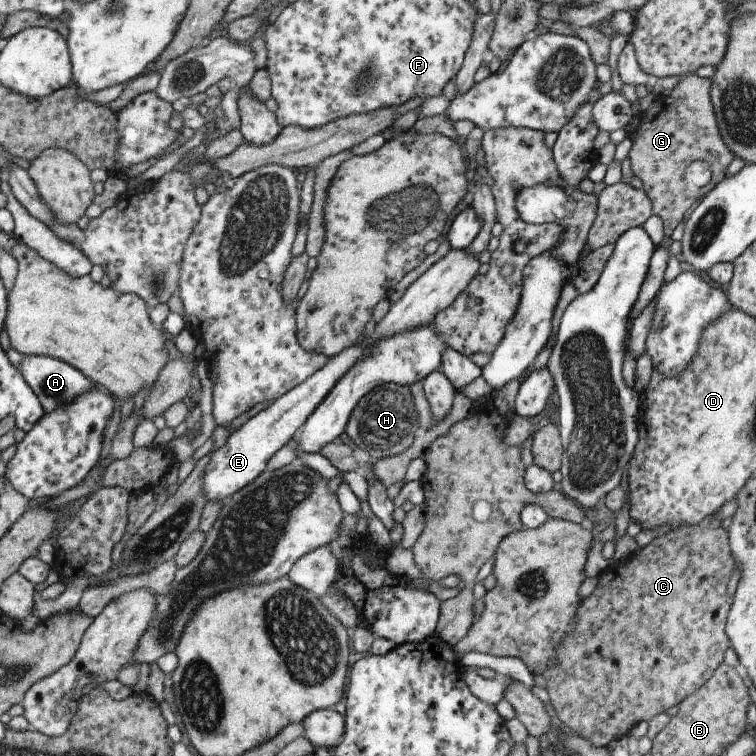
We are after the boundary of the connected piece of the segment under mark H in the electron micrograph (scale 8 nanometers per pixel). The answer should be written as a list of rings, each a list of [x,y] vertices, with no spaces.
[[[384,383],[378,385],[371,393],[362,397],[349,416],[345,432],[357,448],[365,450],[373,460],[393,457],[404,452],[414,442],[414,437],[421,434],[420,414],[417,412],[413,393],[410,388],[396,383]]]

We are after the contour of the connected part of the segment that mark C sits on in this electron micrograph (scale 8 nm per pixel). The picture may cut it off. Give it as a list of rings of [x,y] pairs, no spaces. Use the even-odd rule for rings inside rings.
[[[702,519],[690,529],[678,532],[672,530],[667,534],[656,537],[643,549],[638,549],[625,561],[612,561],[608,568],[598,577],[599,583],[593,592],[586,597],[577,611],[577,627],[572,633],[567,633],[565,640],[556,648],[559,662],[556,667],[548,667],[544,674],[547,682],[547,692],[551,704],[556,710],[558,723],[574,735],[586,739],[595,747],[605,747],[612,739],[618,739],[636,726],[640,721],[650,721],[660,712],[674,708],[687,696],[696,692],[709,678],[712,678],[716,667],[723,662],[724,652],[731,647],[731,640],[725,634],[727,616],[733,603],[733,597],[726,594],[728,581],[735,569],[735,562],[729,549],[727,530],[722,529],[721,522]]]

